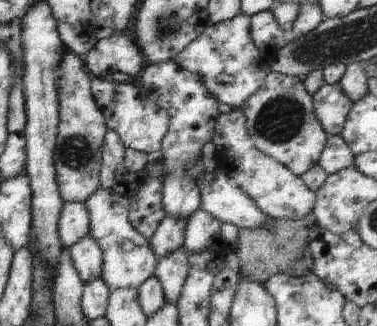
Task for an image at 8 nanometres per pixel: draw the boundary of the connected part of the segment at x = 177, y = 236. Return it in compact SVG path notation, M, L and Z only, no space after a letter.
M165 216L160 222L158 230L149 240L150 246L156 255L157 260L162 260L170 252L176 252L178 248L184 247L184 233L187 220L180 220L178 216Z

